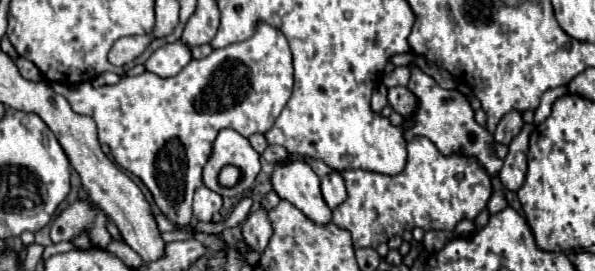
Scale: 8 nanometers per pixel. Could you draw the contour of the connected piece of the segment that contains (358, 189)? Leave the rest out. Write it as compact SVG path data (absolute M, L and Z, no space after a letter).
M424 136L408 142L408 160L400 174L386 176L368 170L346 170L342 178L348 198L332 210L332 222L352 234L354 248L376 248L416 226L422 230L454 230L460 220L474 220L492 196L492 178L478 158L444 156Z

